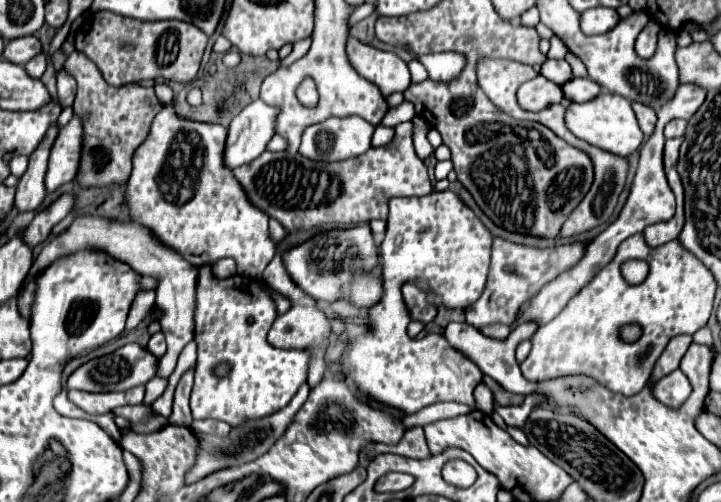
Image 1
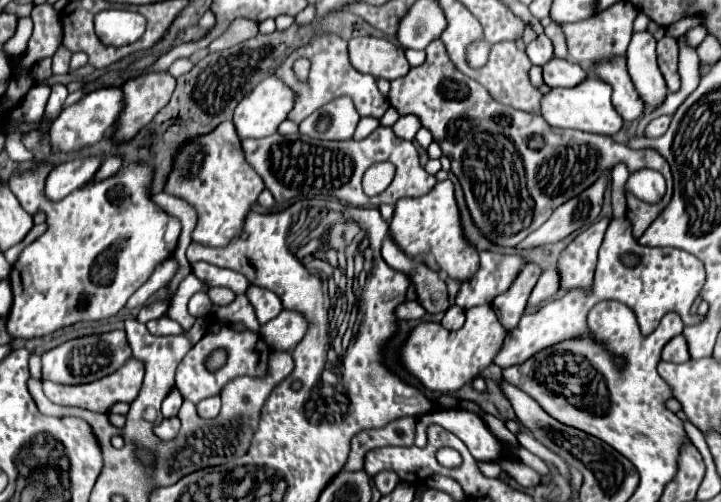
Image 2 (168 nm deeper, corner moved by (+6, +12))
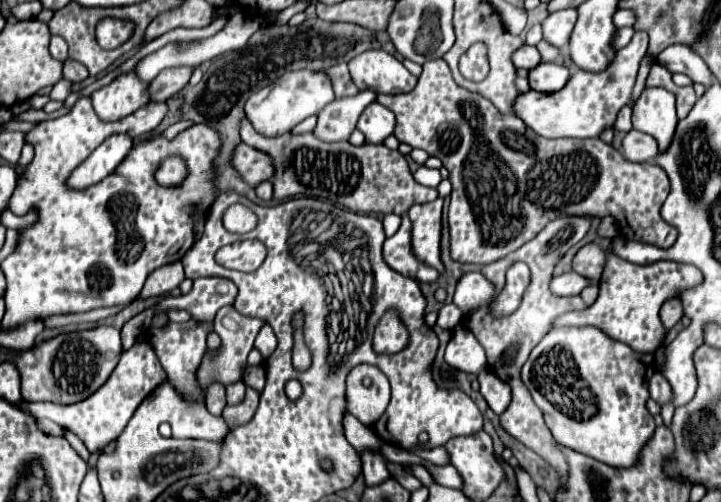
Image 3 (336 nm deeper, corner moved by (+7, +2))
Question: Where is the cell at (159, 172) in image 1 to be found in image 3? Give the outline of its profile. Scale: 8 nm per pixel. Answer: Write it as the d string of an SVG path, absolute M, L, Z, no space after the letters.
M247 144L237 146L233 166L239 170L243 180L251 186L257 186L263 180L269 180L275 174L271 156L253 146L247 146Z

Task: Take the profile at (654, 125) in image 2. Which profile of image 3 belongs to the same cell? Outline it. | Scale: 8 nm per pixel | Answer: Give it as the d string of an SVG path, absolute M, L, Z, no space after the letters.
M629 130L621 142L623 158L627 162L649 162L657 156L657 144L649 134L639 130Z

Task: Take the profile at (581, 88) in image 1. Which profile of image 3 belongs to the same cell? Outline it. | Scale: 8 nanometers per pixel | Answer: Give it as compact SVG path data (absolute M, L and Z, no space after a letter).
M541 62L529 70L529 86L539 92L557 92L569 80L569 70L555 62Z

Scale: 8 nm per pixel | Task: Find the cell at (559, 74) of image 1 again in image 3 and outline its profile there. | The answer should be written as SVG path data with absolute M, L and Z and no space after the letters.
M521 46L519 50L513 52L513 64L517 68L525 68L525 70L531 70L533 66L537 66L541 62L541 56L537 52L535 46Z

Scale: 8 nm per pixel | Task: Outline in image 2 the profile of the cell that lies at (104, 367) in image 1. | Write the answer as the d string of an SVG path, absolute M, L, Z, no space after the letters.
M114 330L100 336L84 336L70 340L42 356L42 374L44 380L60 382L60 384L86 384L88 380L100 380L104 376L114 374L132 358L130 344L126 340L124 330Z

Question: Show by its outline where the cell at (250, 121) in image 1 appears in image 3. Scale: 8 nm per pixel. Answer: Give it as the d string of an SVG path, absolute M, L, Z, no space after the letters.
M309 70L285 72L275 82L261 88L247 100L247 118L253 122L257 132L265 136L277 136L291 132L301 120L317 114L325 104L333 102L333 98L335 98L333 86L325 72L309 72Z

